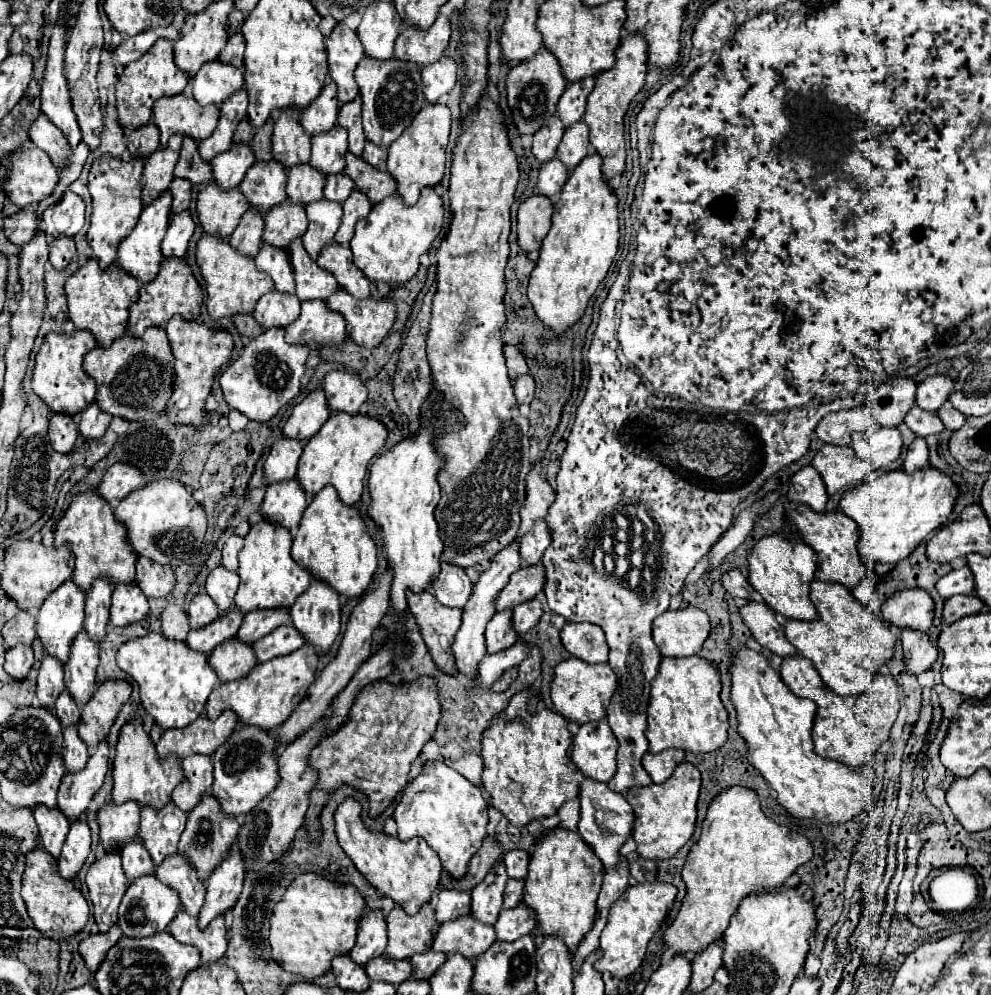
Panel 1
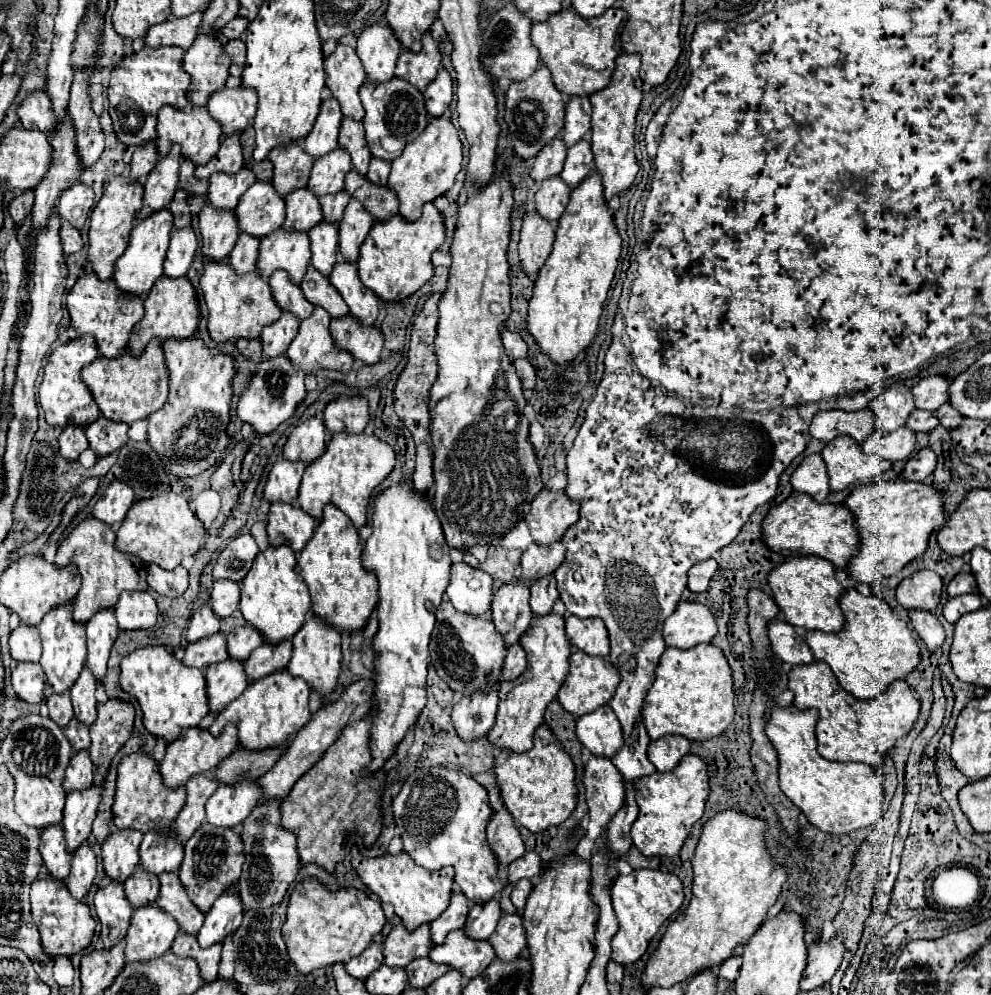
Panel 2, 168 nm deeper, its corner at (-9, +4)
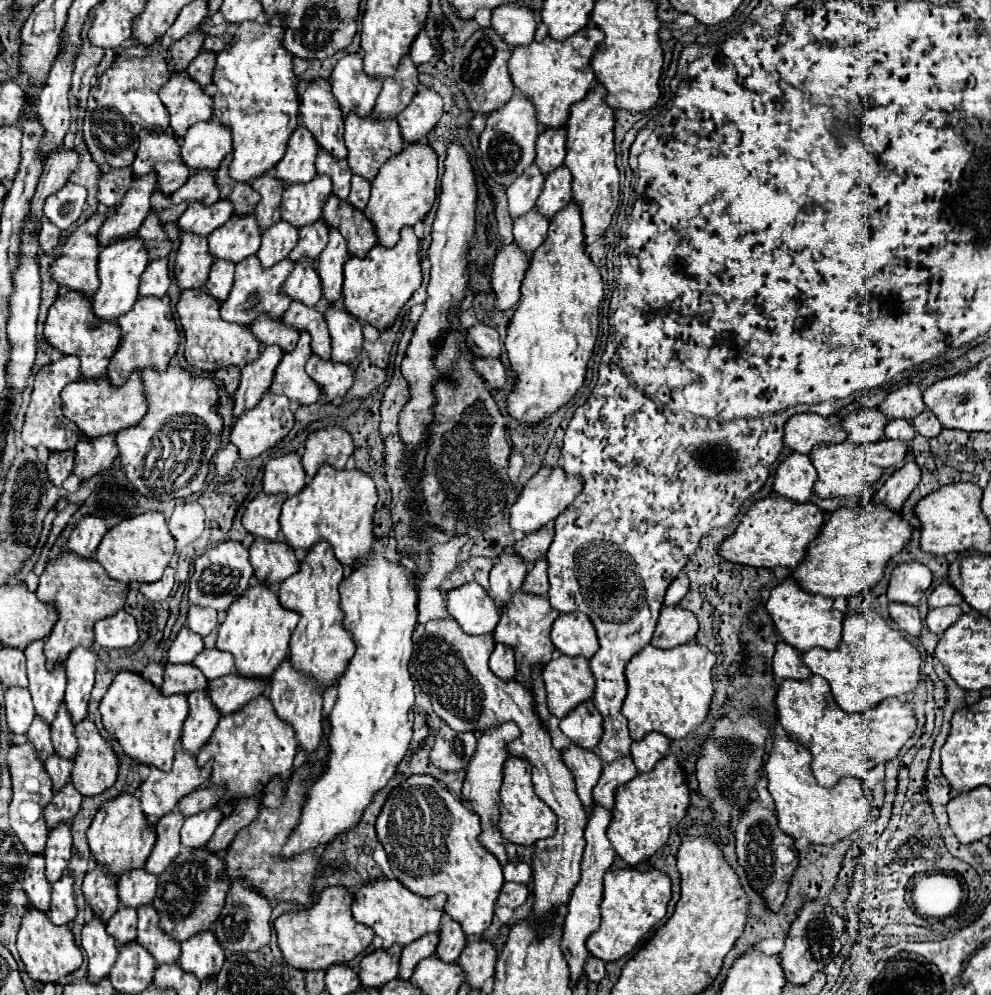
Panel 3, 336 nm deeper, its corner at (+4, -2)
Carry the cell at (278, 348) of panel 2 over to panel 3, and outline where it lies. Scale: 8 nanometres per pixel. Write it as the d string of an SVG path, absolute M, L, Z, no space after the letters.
M278 345L264 347L258 359L242 367L242 381L236 391L236 403L234 403L234 417L252 409L260 401L260 397L270 389L274 369L280 363L280 357L282 349Z

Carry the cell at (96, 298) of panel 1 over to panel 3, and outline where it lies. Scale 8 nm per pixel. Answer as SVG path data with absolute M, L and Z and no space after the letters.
M68 291L60 295L48 311L48 319L44 323L44 337L46 341L66 355L78 355L80 359L80 373L84 377L104 377L110 357L116 351L120 341L120 325L116 321L100 321L94 311L92 303L84 293Z

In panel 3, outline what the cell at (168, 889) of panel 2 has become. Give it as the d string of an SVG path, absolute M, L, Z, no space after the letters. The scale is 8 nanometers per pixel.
M150 903L138 909L138 937L136 939L154 955L158 965L178 961L180 957L180 943L172 935L164 933L164 929L160 927L160 915L156 907Z

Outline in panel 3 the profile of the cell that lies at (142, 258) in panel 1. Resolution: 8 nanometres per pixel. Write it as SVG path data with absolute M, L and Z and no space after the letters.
M126 237L126 239L120 239L116 243L102 247L100 261L98 261L100 287L92 297L94 313L104 321L116 321L120 315L132 309L132 305L138 299L140 277L146 267L148 267L148 249L144 247L144 239L140 237Z

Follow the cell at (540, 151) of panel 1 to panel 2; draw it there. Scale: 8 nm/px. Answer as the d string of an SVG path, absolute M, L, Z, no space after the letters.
M555 137L549 145L545 145L541 149L541 153L533 159L533 169L531 169L531 179L535 183L541 183L543 179L549 179L553 175L559 175L561 169L563 169L563 163L565 163L565 155L567 155L567 149L565 149L565 143Z

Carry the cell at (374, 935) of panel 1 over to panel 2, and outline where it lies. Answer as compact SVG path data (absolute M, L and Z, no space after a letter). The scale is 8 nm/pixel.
M371 943L361 955L353 957L349 963L345 963L345 971L355 979L367 979L373 971L377 971L383 965L383 953L381 943Z

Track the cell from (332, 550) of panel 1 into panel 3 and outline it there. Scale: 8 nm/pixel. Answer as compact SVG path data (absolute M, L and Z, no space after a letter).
M320 539L320 543L312 545L312 549L308 549L306 557L300 561L298 573L282 581L278 589L280 603L300 613L300 621L290 639L290 661L296 665L296 669L314 675L324 689L344 673L350 657L356 651L352 633L348 633L344 627L344 611L340 609L338 583L342 577L344 565L334 557L328 541Z

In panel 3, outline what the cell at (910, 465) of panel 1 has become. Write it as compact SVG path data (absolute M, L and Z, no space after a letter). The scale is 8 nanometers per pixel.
M906 463L886 479L886 483L876 491L874 501L884 503L886 507L898 511L902 509L904 501L918 483L920 483L920 467L916 463Z

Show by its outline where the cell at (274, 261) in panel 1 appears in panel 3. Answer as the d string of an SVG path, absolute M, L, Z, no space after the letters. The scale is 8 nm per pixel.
M268 313L256 317L250 329L264 345L280 345L284 351L296 347L296 341L300 337L300 331L284 325L284 319L272 319Z

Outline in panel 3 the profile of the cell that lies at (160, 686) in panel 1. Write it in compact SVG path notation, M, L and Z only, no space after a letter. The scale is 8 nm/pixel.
M134 671L116 673L110 689L100 701L100 713L106 729L120 741L122 751L138 763L170 769L182 737L182 725L188 717L186 695L162 695L160 687Z

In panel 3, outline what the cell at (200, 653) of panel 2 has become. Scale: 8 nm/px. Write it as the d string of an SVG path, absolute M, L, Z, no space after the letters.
M166 663L164 683L162 683L164 695L172 695L172 693L186 693L188 695L188 693L202 689L206 685L208 685L208 679L192 663L180 663L180 665Z

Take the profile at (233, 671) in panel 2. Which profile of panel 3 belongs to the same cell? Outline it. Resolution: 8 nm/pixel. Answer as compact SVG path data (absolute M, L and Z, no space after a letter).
M198 689L188 695L190 703L190 713L188 719L184 721L184 731L182 731L182 747L196 755L200 747L210 739L214 727L220 721L220 711L216 705L212 705L212 699L208 699L206 689Z

